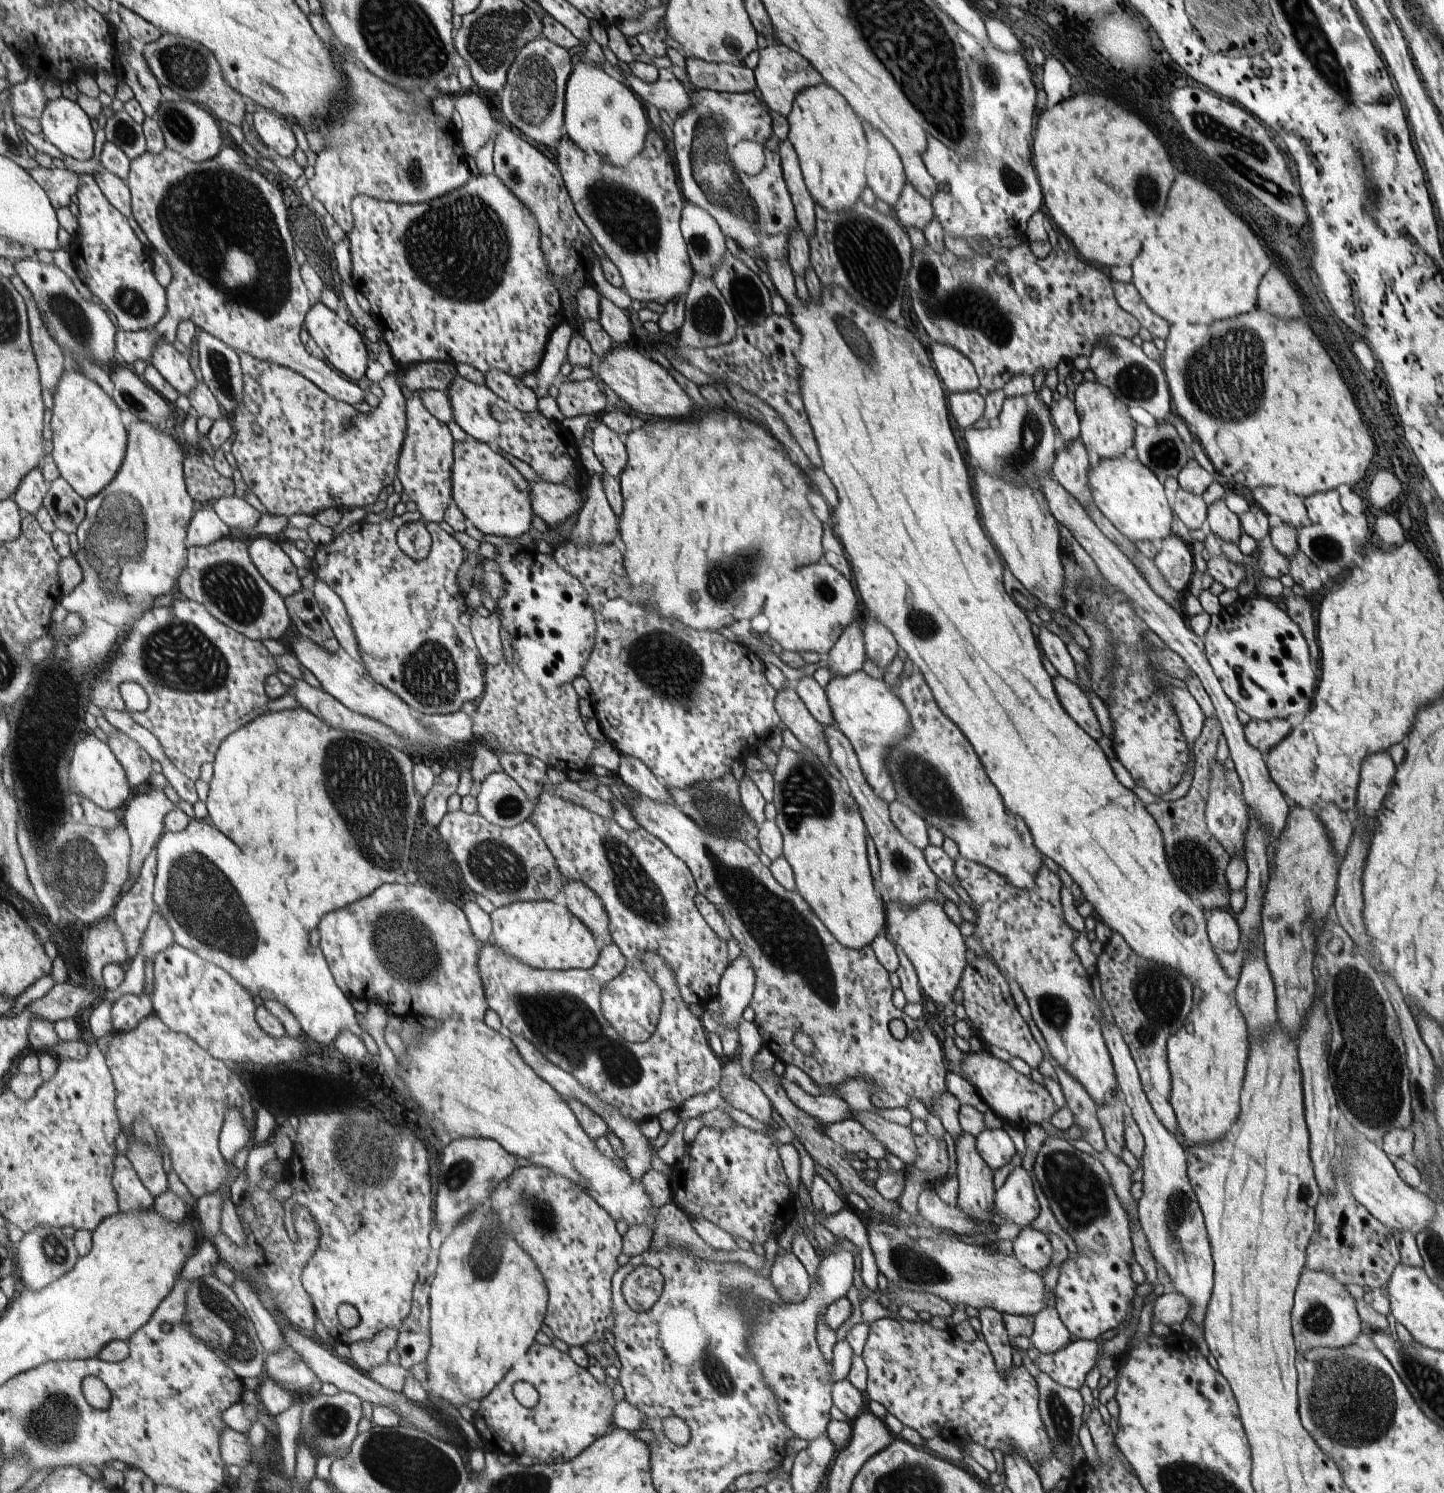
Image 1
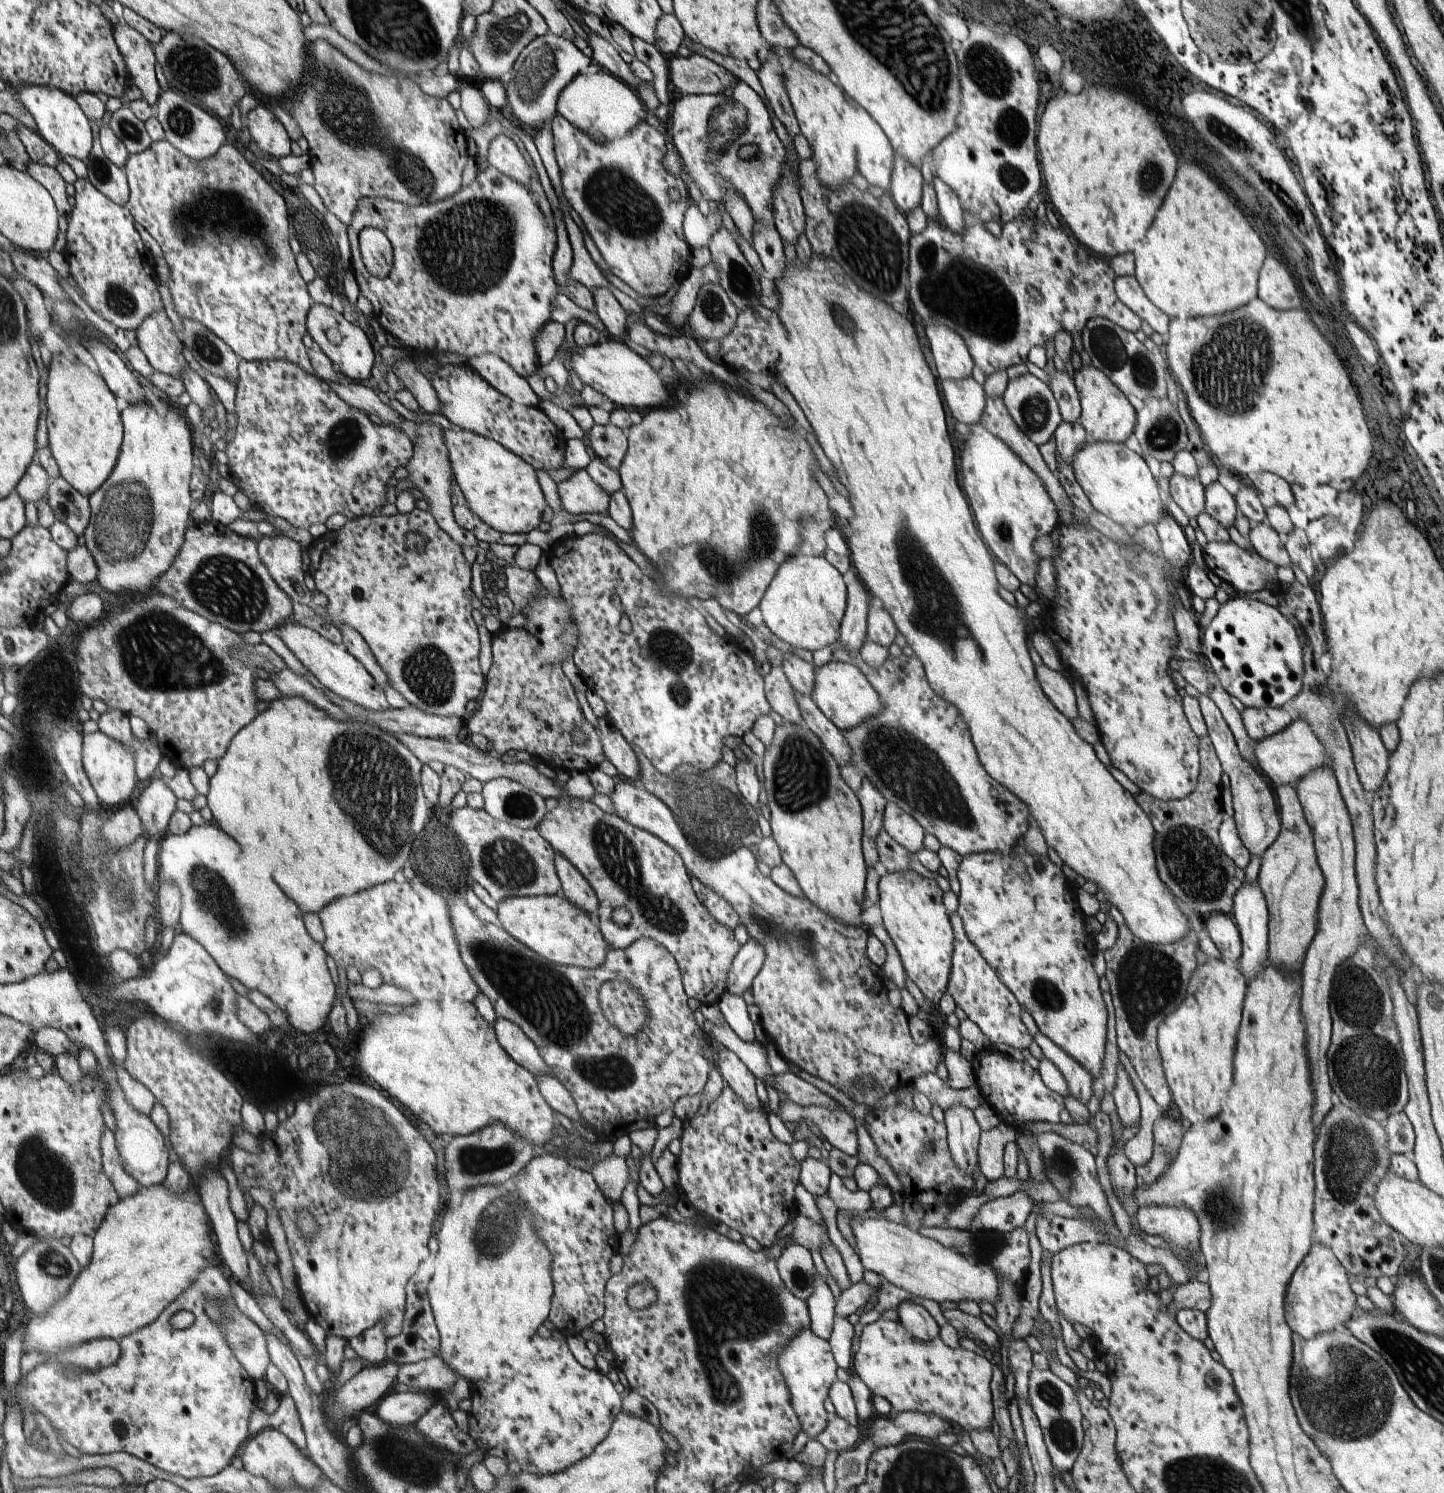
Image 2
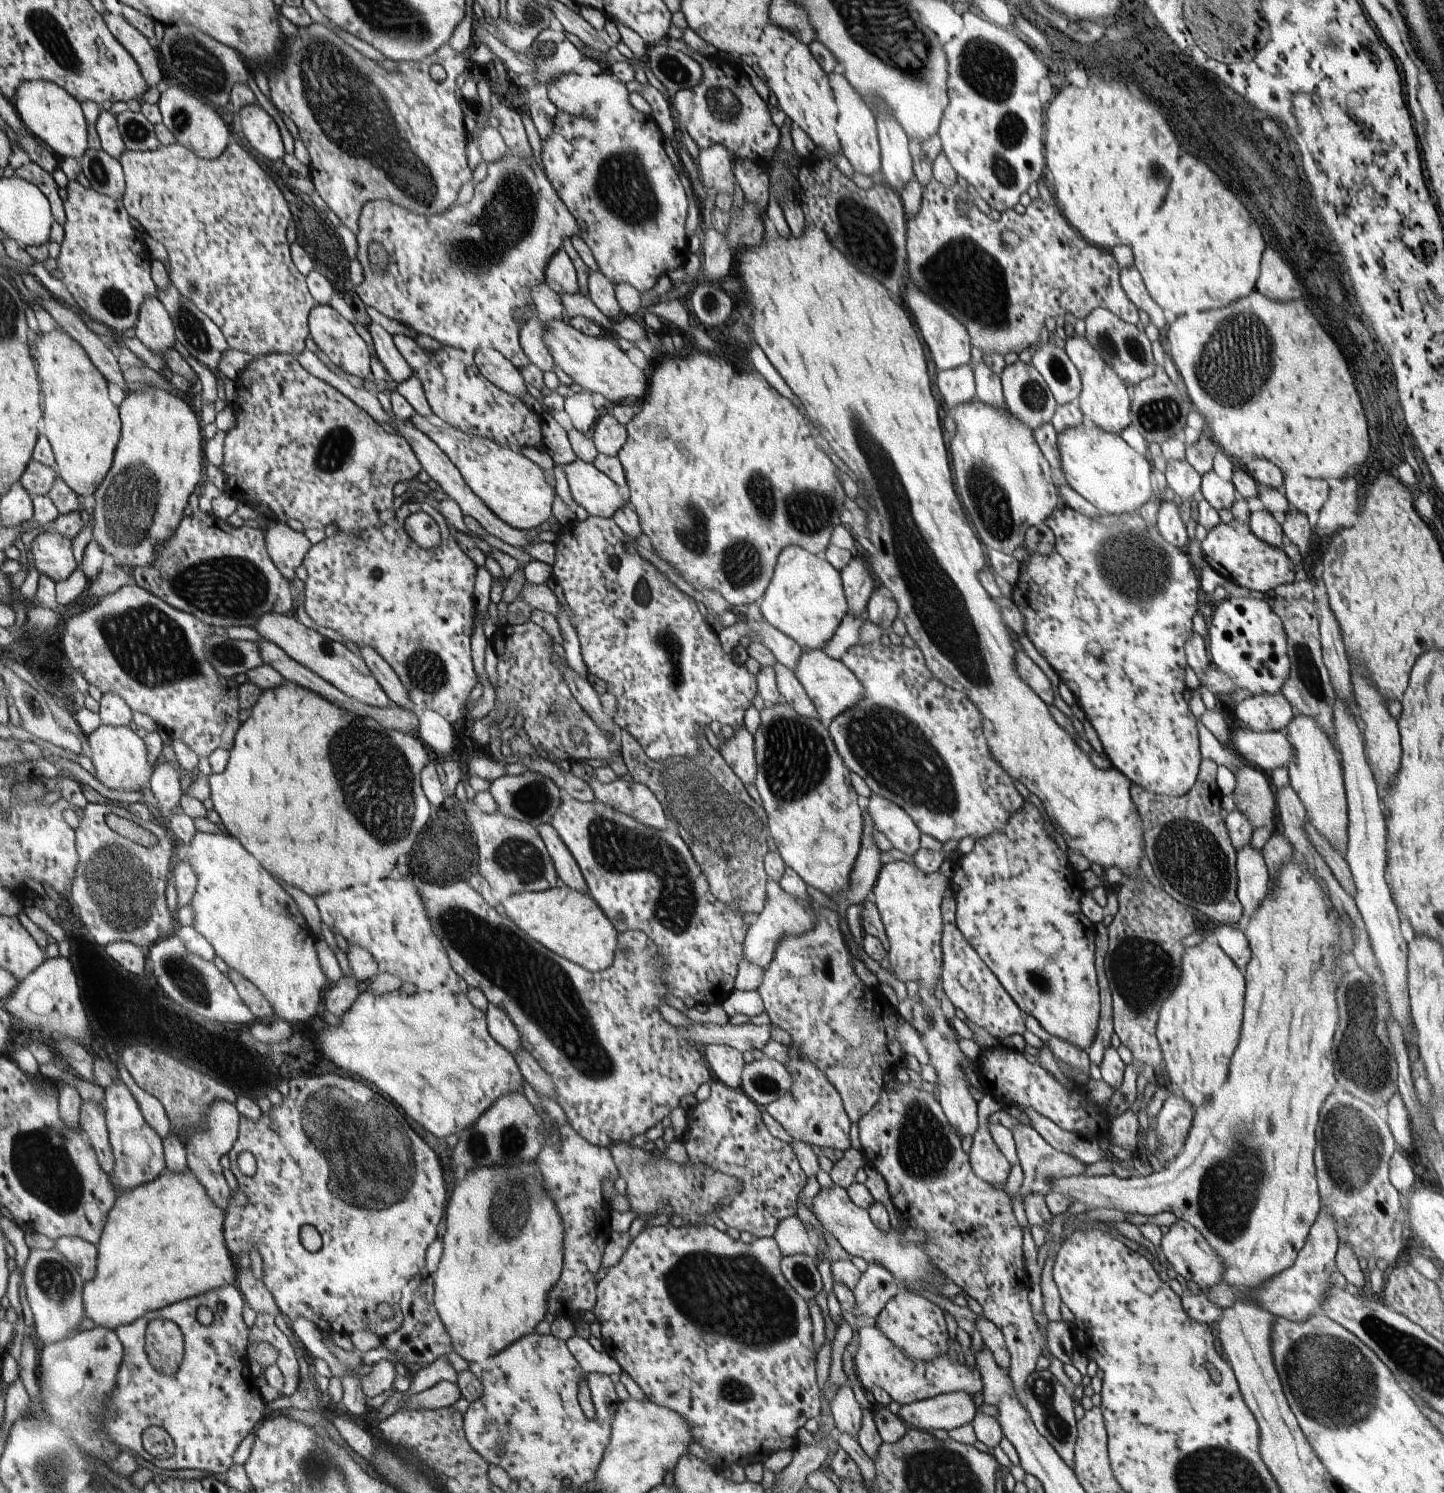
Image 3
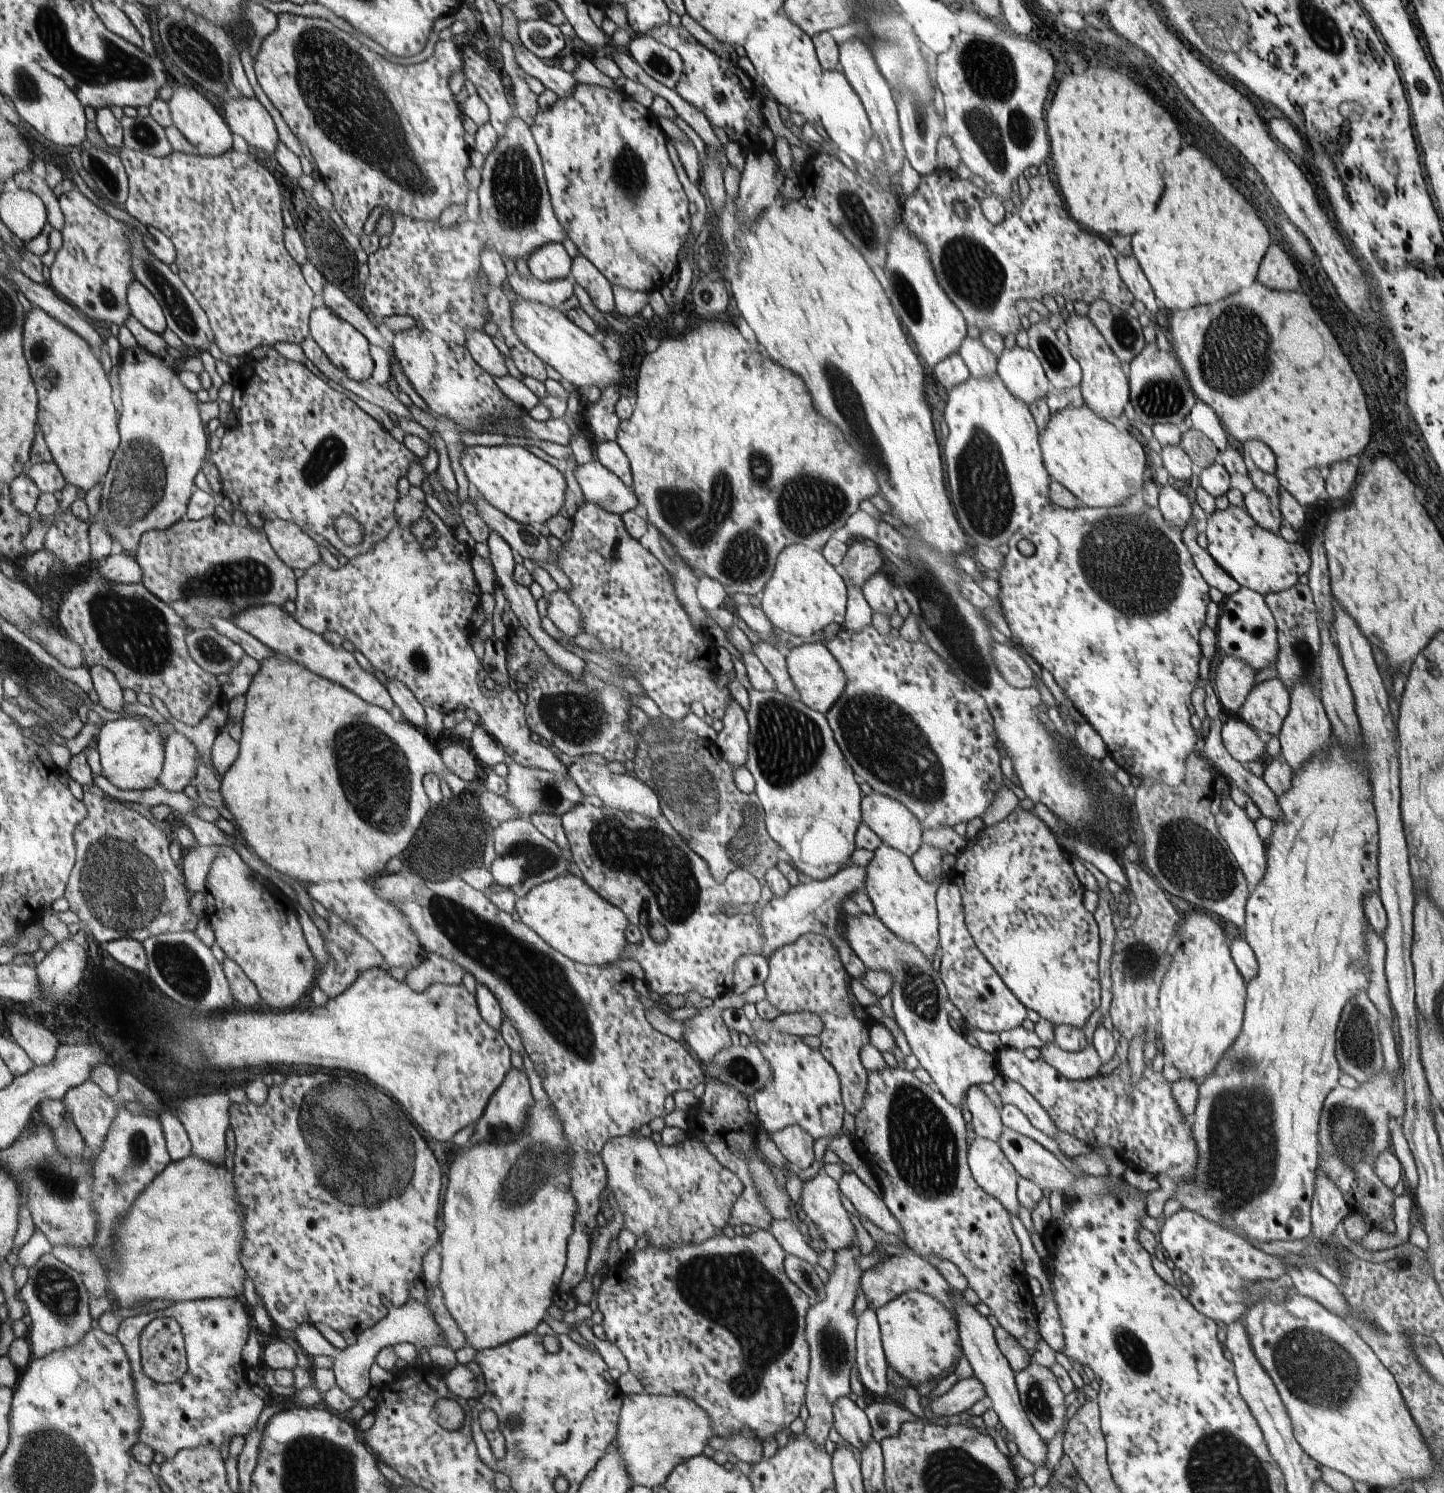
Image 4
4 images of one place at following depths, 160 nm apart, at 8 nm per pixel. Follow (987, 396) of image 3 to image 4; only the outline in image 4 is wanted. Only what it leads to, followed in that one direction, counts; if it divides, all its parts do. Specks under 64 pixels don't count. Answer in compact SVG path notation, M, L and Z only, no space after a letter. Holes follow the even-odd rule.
M967 335L962 340L958 354L964 360L970 376L974 376L974 378L990 376L992 378L992 376L997 375L996 357L982 344L980 337L970 338Z

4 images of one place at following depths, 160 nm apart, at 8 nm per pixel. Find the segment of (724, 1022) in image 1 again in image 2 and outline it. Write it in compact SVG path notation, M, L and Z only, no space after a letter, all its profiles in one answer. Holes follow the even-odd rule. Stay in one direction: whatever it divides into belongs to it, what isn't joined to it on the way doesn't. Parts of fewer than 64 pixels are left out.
M749 939L734 958L726 993L742 996L746 990L751 990L753 979L758 975L762 964L764 964L762 944Z

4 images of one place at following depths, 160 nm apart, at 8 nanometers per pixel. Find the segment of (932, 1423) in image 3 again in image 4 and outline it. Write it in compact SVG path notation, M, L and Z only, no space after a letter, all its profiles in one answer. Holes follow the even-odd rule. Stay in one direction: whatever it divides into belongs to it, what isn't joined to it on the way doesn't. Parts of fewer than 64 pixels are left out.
M972 1377L958 1381L946 1394L924 1401L923 1407L929 1417L948 1417L966 1412L980 1400L986 1400L984 1386L978 1378Z

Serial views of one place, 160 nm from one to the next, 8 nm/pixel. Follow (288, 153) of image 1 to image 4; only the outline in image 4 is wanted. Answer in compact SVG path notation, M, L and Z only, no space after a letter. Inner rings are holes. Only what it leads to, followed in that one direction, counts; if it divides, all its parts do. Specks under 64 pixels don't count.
M237 96L224 104L226 122L234 134L244 137L250 146L263 150L269 155L276 154L278 134L266 108L256 98Z

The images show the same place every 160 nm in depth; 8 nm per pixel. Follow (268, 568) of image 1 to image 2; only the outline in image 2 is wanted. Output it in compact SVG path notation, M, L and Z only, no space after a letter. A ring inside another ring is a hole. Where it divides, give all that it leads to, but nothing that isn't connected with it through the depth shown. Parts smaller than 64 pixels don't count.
M282 534L261 537L257 542L262 563L269 568L270 575L278 587L285 592L292 602L311 605L313 592L304 584L302 570L302 550L304 548Z

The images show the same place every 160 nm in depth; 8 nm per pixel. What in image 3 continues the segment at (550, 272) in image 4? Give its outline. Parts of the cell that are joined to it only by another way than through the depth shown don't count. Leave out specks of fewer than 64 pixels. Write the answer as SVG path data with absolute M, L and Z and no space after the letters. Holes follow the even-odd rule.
M562 248L549 261L546 268L545 283L559 295L564 293L578 293L578 280L576 269L568 257L566 250Z

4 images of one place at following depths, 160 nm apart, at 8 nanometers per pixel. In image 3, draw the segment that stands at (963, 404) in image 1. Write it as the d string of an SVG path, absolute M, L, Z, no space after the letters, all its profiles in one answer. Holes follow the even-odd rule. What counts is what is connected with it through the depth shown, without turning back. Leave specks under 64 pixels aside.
M970 364L938 371L936 382L938 390L950 410L956 405L970 402L976 398L975 378Z

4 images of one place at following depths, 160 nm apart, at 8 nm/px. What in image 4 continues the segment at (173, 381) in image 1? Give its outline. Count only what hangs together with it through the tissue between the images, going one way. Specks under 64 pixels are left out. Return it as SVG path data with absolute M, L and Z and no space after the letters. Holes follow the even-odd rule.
M136 280L129 290L129 308L132 317L142 326L158 335L167 328L166 318L157 299Z

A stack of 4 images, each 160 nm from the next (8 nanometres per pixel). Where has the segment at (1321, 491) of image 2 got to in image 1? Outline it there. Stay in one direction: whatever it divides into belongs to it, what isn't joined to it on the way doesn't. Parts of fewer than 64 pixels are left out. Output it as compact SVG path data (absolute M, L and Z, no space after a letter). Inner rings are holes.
M1328 490L1322 494L1312 494L1303 499L1309 519L1314 524L1330 525L1338 516L1344 514L1337 490Z

